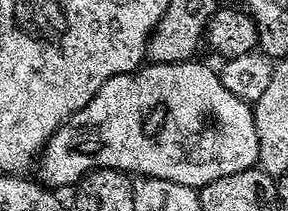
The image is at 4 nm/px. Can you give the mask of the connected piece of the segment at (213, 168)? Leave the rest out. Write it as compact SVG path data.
M199 61L151 62L150 64L140 66L133 74L118 74L109 80L105 80L105 84L101 84L97 96L93 96L93 100L89 100L89 104L85 104L85 108L73 112L73 116L69 116L67 121L62 122L57 128L57 132L53 132L50 140L43 145L43 149L37 158L37 170L39 166L38 181L51 188L58 188L57 186L68 186L68 188L71 188L91 170L121 170L123 173L132 176L173 180L177 184L198 188L209 184L213 180L221 180L221 176L233 176L233 172L252 169L259 161L257 124L255 123L255 112L252 103L243 102L237 96L233 96L228 88L225 88L222 80L220 80L220 71L215 66L214 68L206 66L205 63Z

